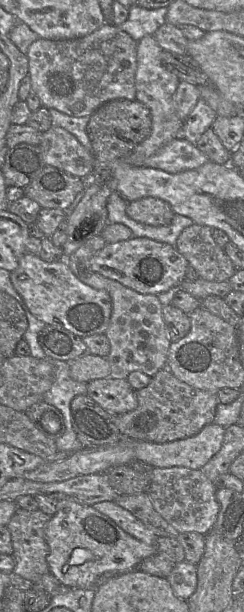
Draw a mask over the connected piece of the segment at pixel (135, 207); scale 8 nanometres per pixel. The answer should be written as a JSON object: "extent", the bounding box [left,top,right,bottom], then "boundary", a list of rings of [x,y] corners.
{"extent":[126,197,175,226],"boundary":[[[156,197],[128,202],[126,212],[133,220],[151,226],[169,225],[175,214],[168,202]]]}

